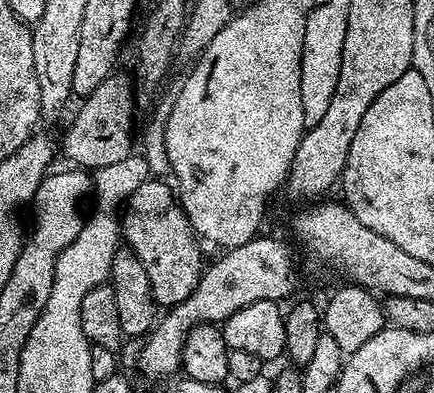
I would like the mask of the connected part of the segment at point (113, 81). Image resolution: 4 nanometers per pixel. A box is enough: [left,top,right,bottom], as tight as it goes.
[59,73,135,169]

